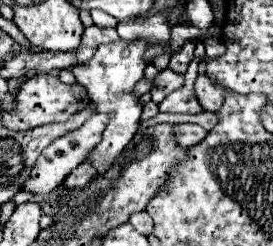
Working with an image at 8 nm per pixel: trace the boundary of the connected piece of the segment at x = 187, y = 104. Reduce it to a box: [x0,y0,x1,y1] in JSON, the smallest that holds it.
[158,57,202,113]

